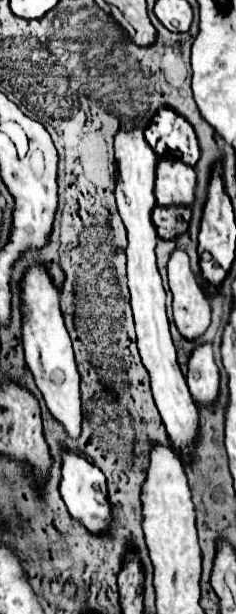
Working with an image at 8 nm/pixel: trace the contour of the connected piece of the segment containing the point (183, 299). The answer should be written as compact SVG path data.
M175 249L169 255L167 277L173 293L175 325L183 337L195 339L209 327L211 309L203 287L191 271L189 255L183 249Z

